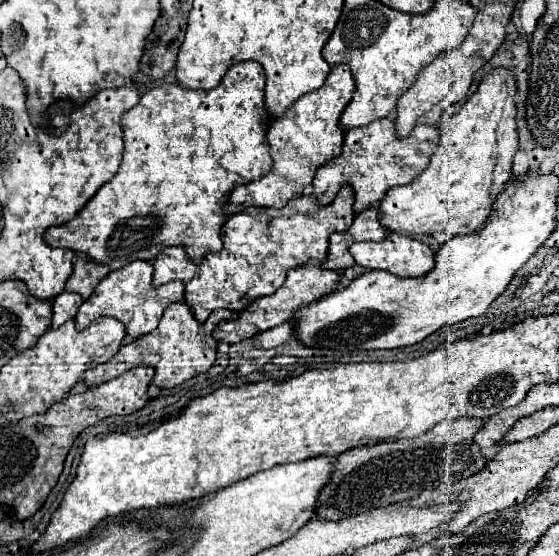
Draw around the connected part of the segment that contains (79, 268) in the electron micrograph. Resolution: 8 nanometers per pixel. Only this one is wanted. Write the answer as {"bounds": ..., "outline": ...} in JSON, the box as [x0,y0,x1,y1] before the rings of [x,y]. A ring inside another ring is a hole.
{"bounds":[65,252,109,300],"outline":[[[79,252],[75,266],[73,266],[73,274],[67,280],[65,290],[67,292],[77,292],[81,294],[85,300],[89,298],[89,294],[95,290],[95,286],[109,274],[109,266],[103,266],[101,262],[89,260],[87,254]]]}

